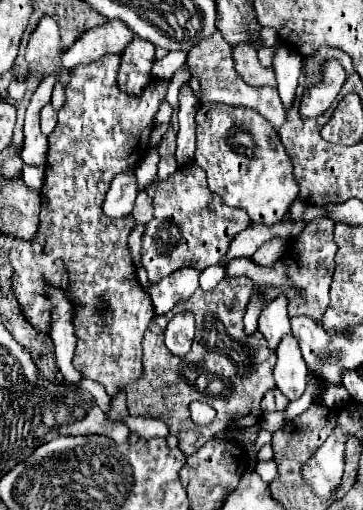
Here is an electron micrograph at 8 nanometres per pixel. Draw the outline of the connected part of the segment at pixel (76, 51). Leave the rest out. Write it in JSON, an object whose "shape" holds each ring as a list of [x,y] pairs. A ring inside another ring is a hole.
{"shape":[[[107,21],[85,31],[63,55],[63,67],[75,69],[79,63],[91,63],[107,53],[123,53],[135,39],[135,33],[123,21]]]}

